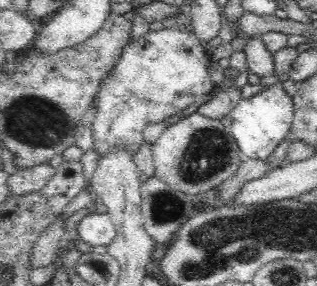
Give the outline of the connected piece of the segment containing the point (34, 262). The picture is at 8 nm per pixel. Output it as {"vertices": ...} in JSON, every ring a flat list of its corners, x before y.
{"vertices":[[60,216,42,231,28,256,28,269,42,268,52,264,54,253,59,248,59,240,64,239,64,221]]}

